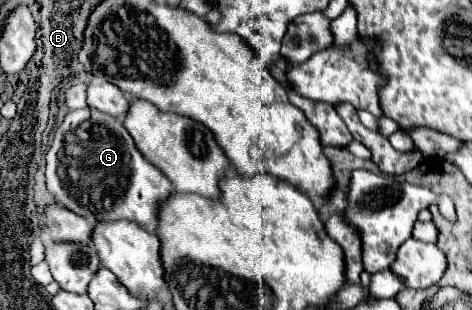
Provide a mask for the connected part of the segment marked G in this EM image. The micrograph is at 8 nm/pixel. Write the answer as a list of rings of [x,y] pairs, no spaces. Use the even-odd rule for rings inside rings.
[[[90,107],[68,111],[62,125],[56,129],[52,147],[46,153],[46,185],[56,203],[86,217],[90,223],[128,219],[140,223],[150,233],[156,229],[158,203],[172,193],[172,183],[160,173],[160,169],[156,169],[144,159],[144,155],[140,155],[122,121]]]

